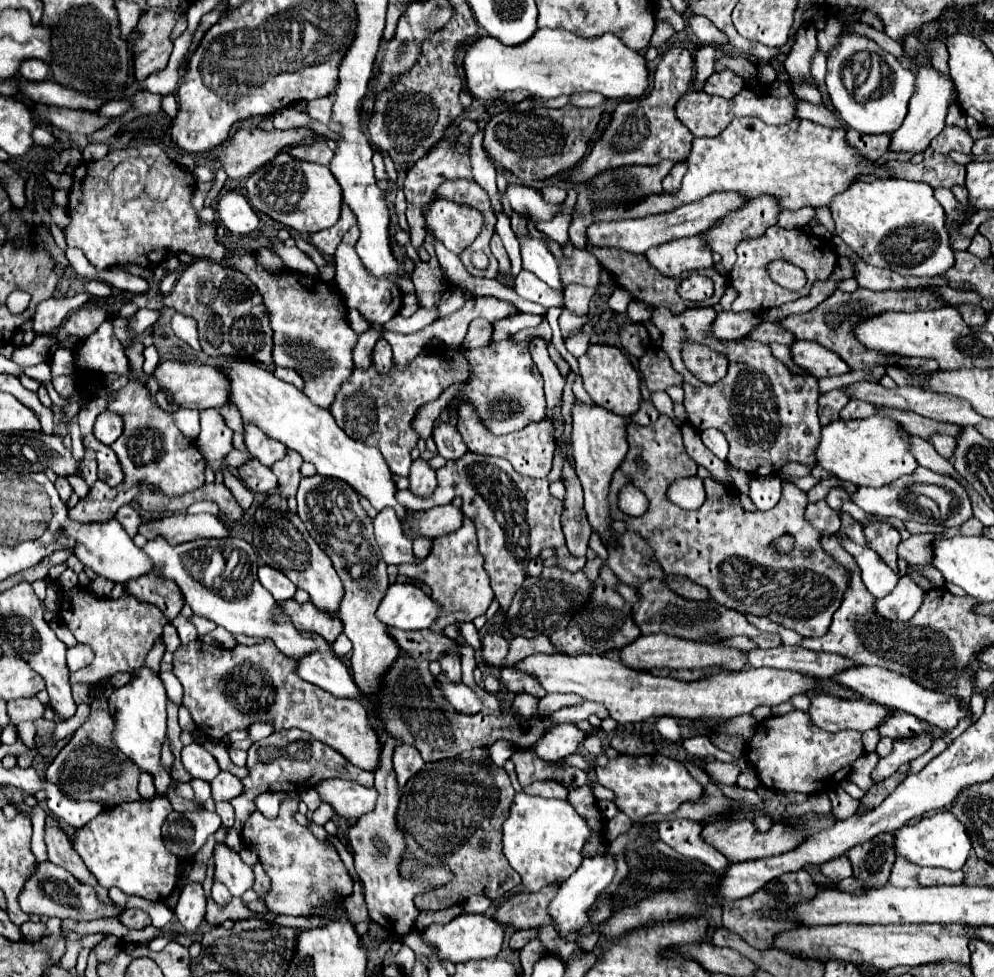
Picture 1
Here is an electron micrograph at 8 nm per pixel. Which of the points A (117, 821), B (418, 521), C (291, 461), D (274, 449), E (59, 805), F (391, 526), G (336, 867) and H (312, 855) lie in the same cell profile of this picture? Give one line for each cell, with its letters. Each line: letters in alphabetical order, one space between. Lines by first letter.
A
B
C
D
E
F
G H

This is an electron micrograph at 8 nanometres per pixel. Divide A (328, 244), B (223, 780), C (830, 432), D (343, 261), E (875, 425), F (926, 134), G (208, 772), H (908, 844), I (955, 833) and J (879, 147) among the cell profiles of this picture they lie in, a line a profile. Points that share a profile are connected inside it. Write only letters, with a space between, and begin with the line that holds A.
A
B
C E
D
F
G
H I
J

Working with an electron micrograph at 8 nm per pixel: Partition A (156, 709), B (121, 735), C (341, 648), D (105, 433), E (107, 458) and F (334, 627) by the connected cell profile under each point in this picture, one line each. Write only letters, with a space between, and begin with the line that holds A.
A B
C
D
E
F

